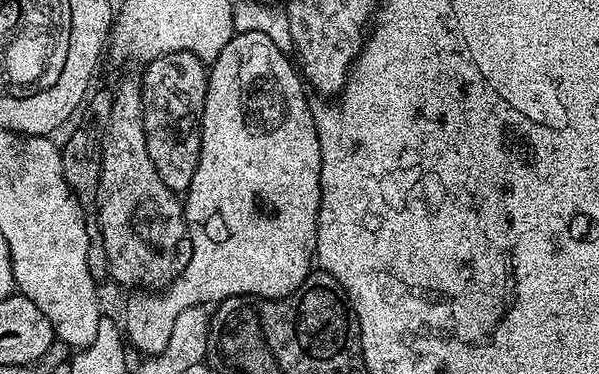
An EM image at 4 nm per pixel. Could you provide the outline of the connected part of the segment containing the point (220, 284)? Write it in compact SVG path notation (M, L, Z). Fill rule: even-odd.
M237 32L221 48L221 56L210 63L207 95L203 101L201 156L182 199L191 239L187 267L170 286L158 292L132 293L135 295L128 300L127 311L121 317L126 341L132 347L135 345L140 355L163 351L165 344L169 344L173 320L187 306L218 304L239 294L250 294L252 298L289 298L312 273L323 161L304 79L287 57L265 32Z

